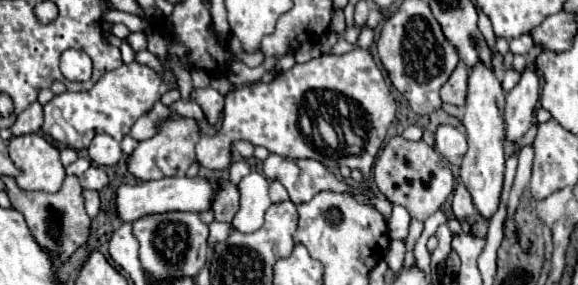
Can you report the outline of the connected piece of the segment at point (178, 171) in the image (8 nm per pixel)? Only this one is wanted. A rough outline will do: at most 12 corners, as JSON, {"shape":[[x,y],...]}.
{"shape":[[170,119],[128,157],[132,175],[186,175],[200,125]]}

